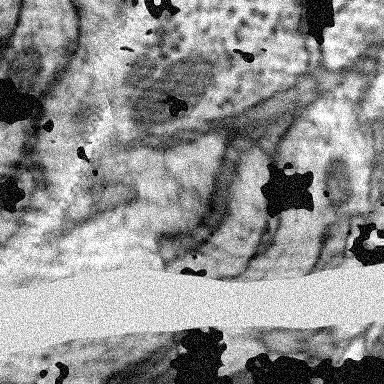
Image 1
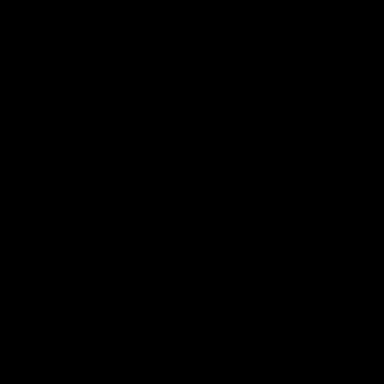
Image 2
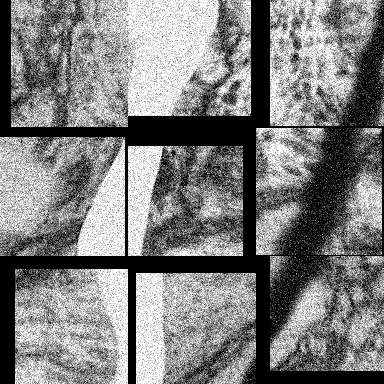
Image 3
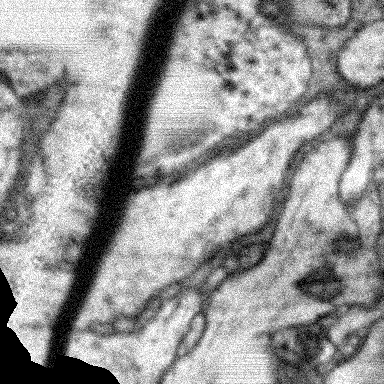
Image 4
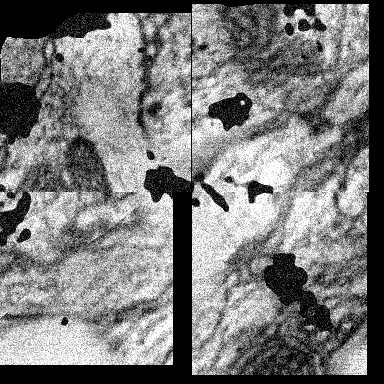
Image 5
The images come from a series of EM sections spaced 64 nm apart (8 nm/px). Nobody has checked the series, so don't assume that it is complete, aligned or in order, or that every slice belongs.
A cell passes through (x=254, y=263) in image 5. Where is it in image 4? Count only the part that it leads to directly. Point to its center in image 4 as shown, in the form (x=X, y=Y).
(x=249, y=257)

